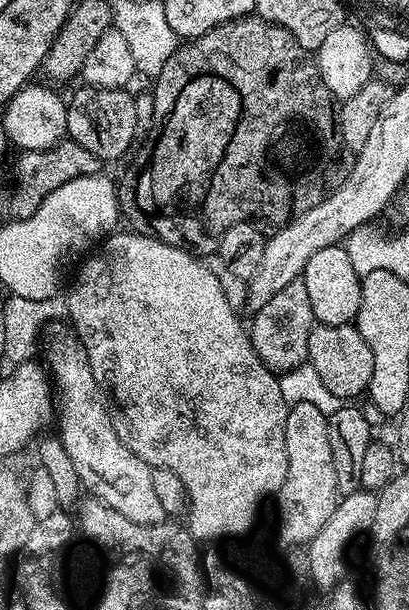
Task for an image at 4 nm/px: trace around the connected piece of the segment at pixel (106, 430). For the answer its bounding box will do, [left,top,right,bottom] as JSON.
[42,319,166,524]

